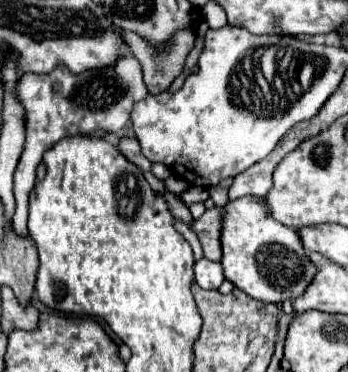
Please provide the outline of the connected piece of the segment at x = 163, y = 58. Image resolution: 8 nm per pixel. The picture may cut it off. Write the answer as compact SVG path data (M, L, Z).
M190 29L178 31L174 41L170 43L168 51L154 57L154 49L148 47L146 41L142 41L136 33L122 33L122 35L124 35L126 43L130 43L134 57L142 65L144 83L150 93L160 93L170 87L170 83L180 75L186 55L193 48L197 38L196 33L192 33Z

